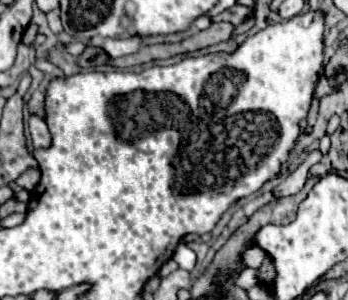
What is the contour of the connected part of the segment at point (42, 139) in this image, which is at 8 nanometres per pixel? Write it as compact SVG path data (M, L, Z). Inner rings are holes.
M29 118L29 132L31 132L31 142L33 148L49 148L51 144L51 134L47 130L47 124L43 118Z

